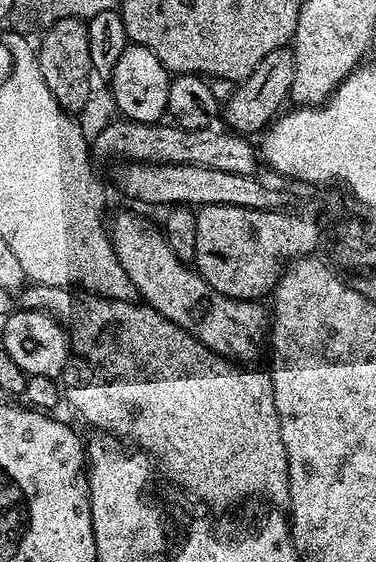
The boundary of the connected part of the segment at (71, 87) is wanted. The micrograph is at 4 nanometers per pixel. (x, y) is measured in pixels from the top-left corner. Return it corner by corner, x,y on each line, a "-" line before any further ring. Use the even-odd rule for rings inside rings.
62,17
43,33
42,46
39,44
36,49
40,75
44,75
44,83
48,83
48,91
52,91
60,108
77,114
77,109
90,101
90,77
94,73
92,51
88,51
88,24
81,17

